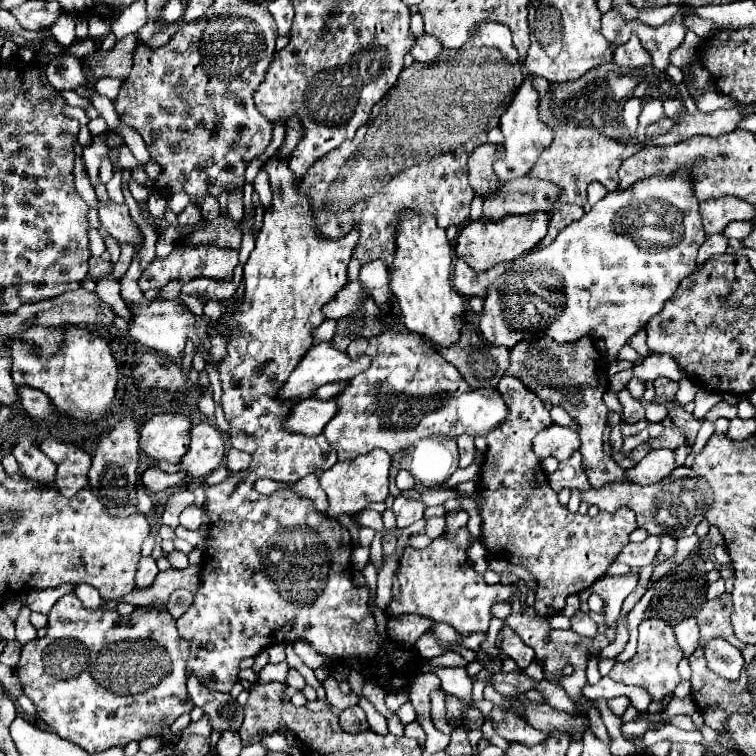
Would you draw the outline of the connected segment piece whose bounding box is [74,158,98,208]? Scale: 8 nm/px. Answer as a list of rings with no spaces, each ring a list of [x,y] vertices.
[[[76,158],[76,168],[74,168],[74,176],[76,176],[76,190],[78,194],[86,200],[88,206],[92,208],[98,208],[98,198],[96,198],[96,192],[88,180],[88,174],[84,172],[84,166],[82,166],[82,160]]]

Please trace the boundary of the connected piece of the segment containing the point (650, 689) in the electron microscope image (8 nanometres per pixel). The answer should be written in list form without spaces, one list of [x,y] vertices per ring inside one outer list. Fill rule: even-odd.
[[[644,620],[640,624],[640,638],[638,638],[638,650],[636,654],[628,660],[628,662],[618,662],[612,672],[608,674],[612,680],[622,682],[622,684],[634,684],[644,688],[650,698],[662,700],[666,696],[670,696],[674,692],[674,688],[680,682],[680,674],[678,674],[678,662],[682,660],[682,650],[674,638],[672,626],[666,624],[664,620]]]

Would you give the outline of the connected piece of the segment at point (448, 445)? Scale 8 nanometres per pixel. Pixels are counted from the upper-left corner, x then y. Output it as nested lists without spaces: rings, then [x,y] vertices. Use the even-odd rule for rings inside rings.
[[[430,436],[414,444],[410,472],[416,481],[434,486],[446,482],[458,468],[459,453],[454,438]]]

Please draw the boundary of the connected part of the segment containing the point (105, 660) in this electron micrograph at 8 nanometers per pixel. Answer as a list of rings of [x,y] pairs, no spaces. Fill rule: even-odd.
[[[66,594],[62,596],[50,610],[48,614],[48,634],[44,638],[34,638],[32,642],[28,642],[22,648],[22,660],[19,660],[17,666],[18,677],[22,683],[23,691],[38,708],[38,716],[62,738],[68,740],[76,746],[80,746],[82,750],[86,750],[88,754],[94,752],[102,752],[114,746],[126,746],[132,740],[144,740],[150,736],[160,736],[160,728],[164,728],[164,724],[172,724],[180,714],[190,714],[194,704],[192,700],[188,700],[188,692],[186,692],[186,660],[188,660],[188,642],[178,634],[176,628],[176,620],[170,616],[170,612],[158,612],[158,610],[144,610],[144,608],[136,608],[130,616],[122,618],[116,610],[112,612],[94,612],[94,610],[86,610],[80,600],[74,594]]]

